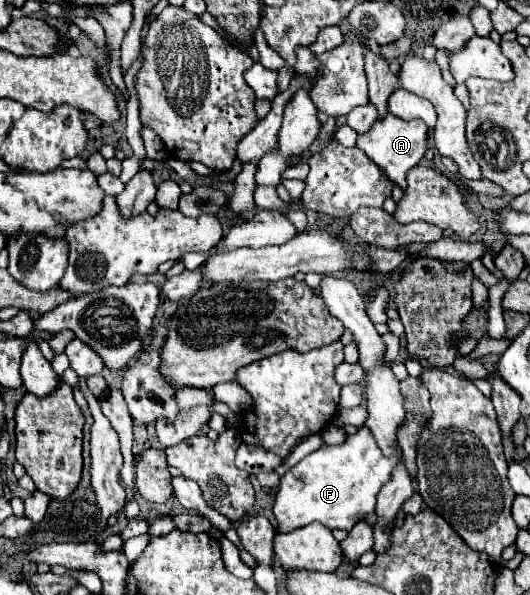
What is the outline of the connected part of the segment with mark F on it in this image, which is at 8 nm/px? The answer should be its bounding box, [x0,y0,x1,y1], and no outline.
[274,426,400,532]

